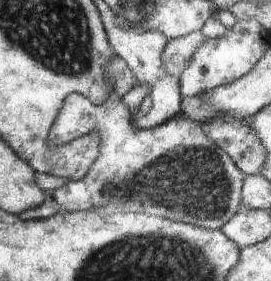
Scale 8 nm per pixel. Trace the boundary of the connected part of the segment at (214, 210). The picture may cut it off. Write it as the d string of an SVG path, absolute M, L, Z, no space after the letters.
M112 91L103 104L94 105L79 92L71 92L55 117L47 134L49 146L68 144L74 139L97 131L100 134L100 156L88 170L87 176L69 181L57 189L44 191L44 204L18 214L25 221L46 219L55 213L97 210L106 214L147 213L161 218L219 230L238 211L243 198L243 174L232 157L218 147L207 132L207 123L180 112L152 129L139 129L131 124L130 112L122 96Z

